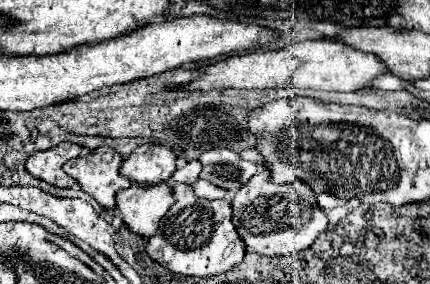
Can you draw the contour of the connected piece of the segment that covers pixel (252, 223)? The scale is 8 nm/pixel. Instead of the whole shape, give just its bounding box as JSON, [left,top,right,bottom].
[232,172,328,256]

